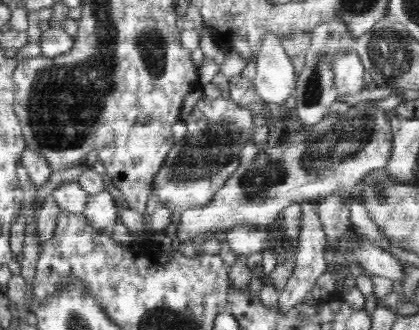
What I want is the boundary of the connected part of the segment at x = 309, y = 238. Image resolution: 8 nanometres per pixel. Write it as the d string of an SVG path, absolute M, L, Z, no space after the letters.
M304 201L304 203L302 203L300 224L301 231L298 245L293 249L295 253L294 271L292 272L292 275L290 275L287 284L281 289L277 301L277 307L280 314L285 314L300 300L306 299L308 293L314 289L317 279L329 269L329 265L324 260L327 239L326 234L324 233L324 228L322 228L322 222L320 222L319 218L318 202Z

